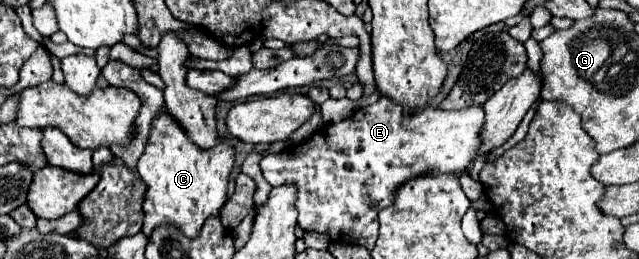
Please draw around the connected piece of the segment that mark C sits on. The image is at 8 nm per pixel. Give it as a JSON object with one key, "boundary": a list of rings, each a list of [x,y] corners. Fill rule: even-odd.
{"boundary":[[[160,110],[152,122],[144,154],[138,160],[138,174],[148,186],[142,232],[150,236],[158,224],[174,222],[186,236],[196,236],[206,218],[218,214],[226,202],[226,186],[234,156],[236,150],[228,138],[218,136],[216,146],[200,148],[168,110]]]}

